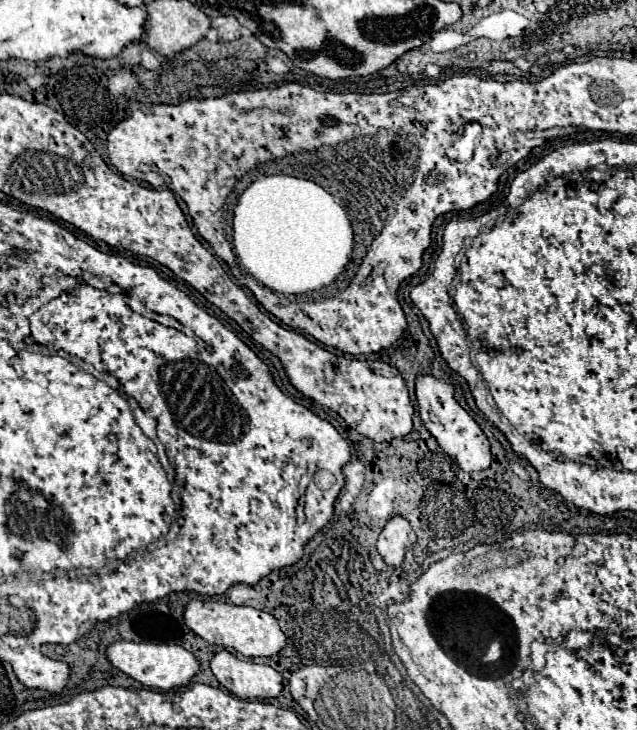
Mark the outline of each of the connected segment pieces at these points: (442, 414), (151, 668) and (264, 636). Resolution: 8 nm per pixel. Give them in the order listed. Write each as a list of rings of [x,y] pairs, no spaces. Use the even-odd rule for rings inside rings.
[[[426,372],[424,378],[416,378],[416,400],[426,430],[438,440],[440,448],[458,462],[464,472],[478,472],[490,466],[490,442],[484,436],[482,428],[476,424],[476,420],[458,404],[452,384],[436,378],[432,372]]]
[[[116,640],[106,648],[108,662],[128,674],[130,678],[138,680],[140,684],[156,690],[172,690],[176,686],[184,686],[190,682],[190,678],[198,672],[198,662],[194,656],[178,646],[178,644],[148,644],[148,642],[130,642],[130,640]]]
[[[190,600],[184,606],[184,622],[196,636],[204,638],[208,644],[232,648],[238,654],[248,656],[248,658],[274,656],[286,644],[286,636],[282,634],[276,618],[268,612],[262,612],[250,606],[236,606],[236,604],[214,602],[214,600],[208,600],[208,602]]]

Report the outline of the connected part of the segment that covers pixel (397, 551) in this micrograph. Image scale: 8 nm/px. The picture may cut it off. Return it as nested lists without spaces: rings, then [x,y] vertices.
[[[392,516],[378,538],[378,552],[390,566],[400,566],[404,554],[412,548],[414,542],[416,534],[410,528],[410,522],[402,516]]]

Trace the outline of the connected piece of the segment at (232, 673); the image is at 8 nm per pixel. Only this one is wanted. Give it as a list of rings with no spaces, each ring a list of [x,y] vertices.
[[[228,650],[214,654],[210,668],[216,680],[242,700],[276,698],[282,692],[282,676],[274,668],[252,660],[240,660]]]

